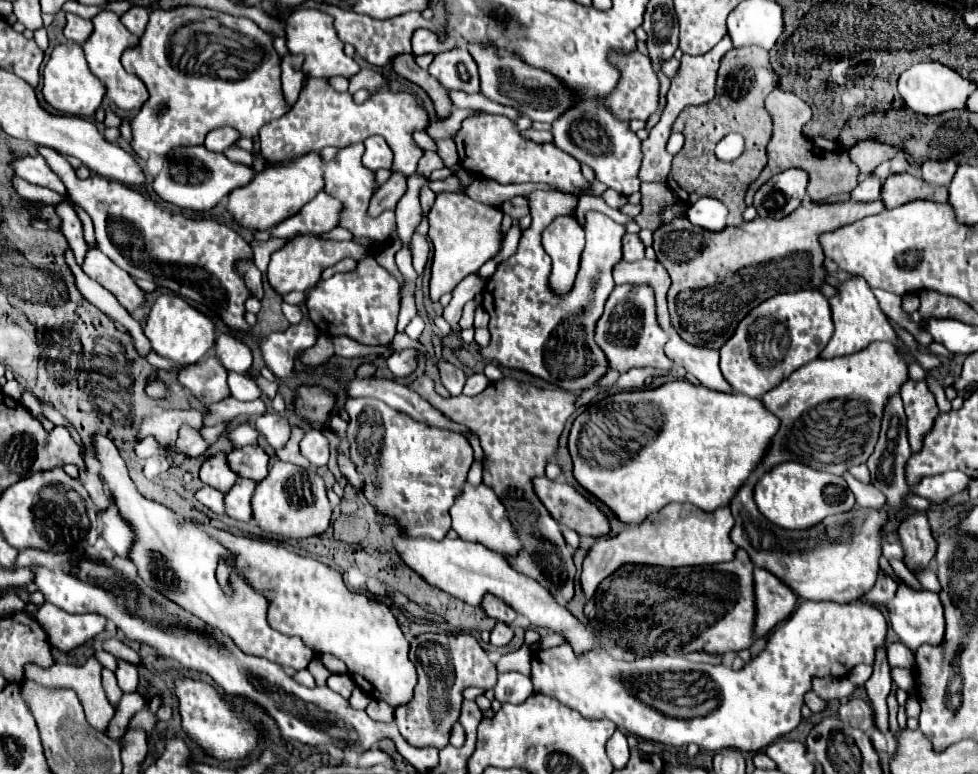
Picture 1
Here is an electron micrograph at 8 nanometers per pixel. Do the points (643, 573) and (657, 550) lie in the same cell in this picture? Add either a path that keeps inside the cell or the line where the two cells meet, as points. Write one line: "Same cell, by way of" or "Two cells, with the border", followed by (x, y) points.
Two cells, with the border (593, 595), (597, 592), (599, 584), (607, 576), (613, 574), (617, 568), (623, 566), (624, 563), (643, 563), (671, 568), (710, 565)

